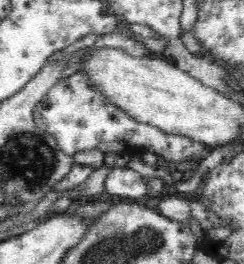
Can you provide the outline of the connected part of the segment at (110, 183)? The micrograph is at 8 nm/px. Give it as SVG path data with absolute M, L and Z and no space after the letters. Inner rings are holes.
M115 167L105 180L106 197L143 198L149 192L147 178L137 170L127 167Z

